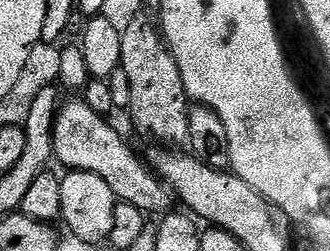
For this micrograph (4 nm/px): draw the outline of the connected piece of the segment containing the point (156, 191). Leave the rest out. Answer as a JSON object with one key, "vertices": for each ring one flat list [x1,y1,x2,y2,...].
{"vertices":[[74,97,71,103,63,102,58,108,58,116,54,118,54,159,63,163,63,168,71,171,83,171,84,173,96,173,96,177,101,177,107,183,108,189,112,189,115,199,119,203,136,205,147,217,165,216,173,212,176,207,176,196,145,162,138,160,138,155,122,140,122,135,110,124,111,120,107,116,96,113,81,98]]}

